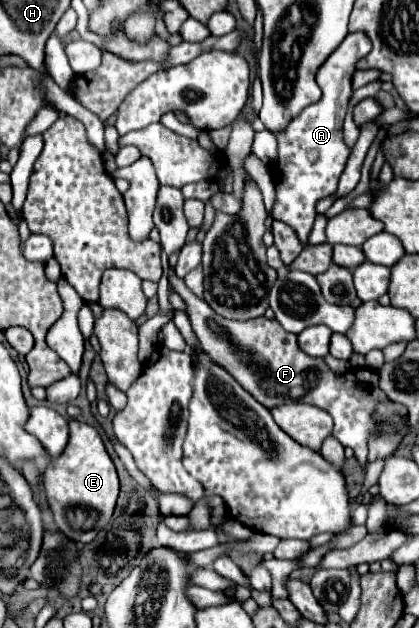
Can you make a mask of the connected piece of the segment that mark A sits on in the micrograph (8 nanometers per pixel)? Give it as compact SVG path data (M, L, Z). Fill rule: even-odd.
M362 32L348 34L344 42L326 58L326 64L318 68L318 86L322 88L322 100L304 108L290 124L276 134L278 140L278 158L270 166L276 176L276 202L272 208L272 218L292 226L298 238L308 244L308 234L316 218L316 202L330 196L338 178L344 172L350 148L342 138L342 122L346 116L346 106L352 94L352 74L354 64L370 52L372 44Z

